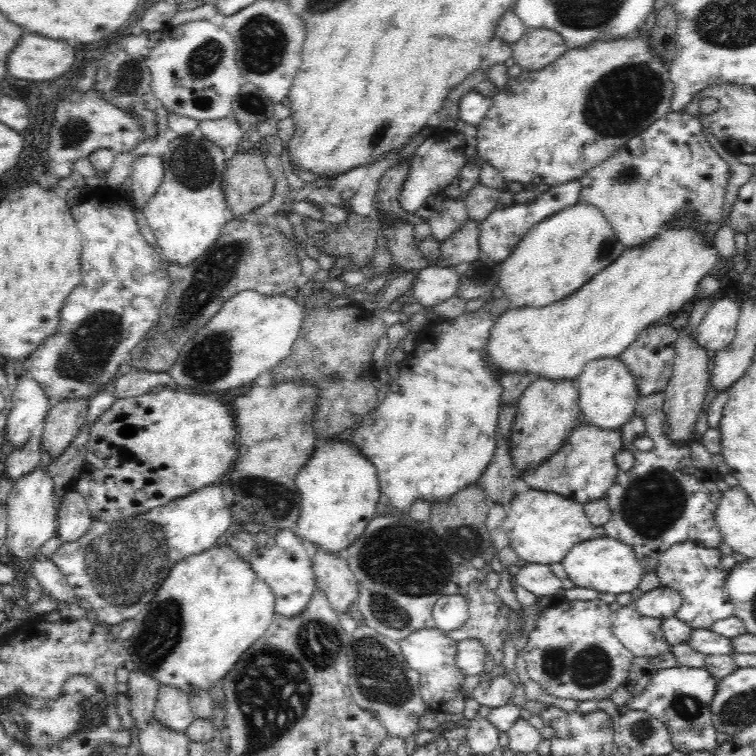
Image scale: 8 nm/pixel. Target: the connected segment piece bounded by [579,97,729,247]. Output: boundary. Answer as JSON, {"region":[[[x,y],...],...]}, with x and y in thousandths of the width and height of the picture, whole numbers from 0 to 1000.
{"region":[[[937,128],[926,134],[921,153],[905,146],[885,148],[766,237],[770,245],[766,265],[780,269],[799,280],[799,286],[812,299],[813,312],[820,323],[835,327],[854,317],[862,317],[868,310],[873,310],[873,303],[893,287],[893,280],[899,276],[905,279],[915,276],[918,284],[926,290],[923,303],[938,315],[938,320],[944,317],[947,306],[952,302],[952,283],[964,220],[931,181],[929,159],[933,153],[947,148],[951,142],[950,131]]]}

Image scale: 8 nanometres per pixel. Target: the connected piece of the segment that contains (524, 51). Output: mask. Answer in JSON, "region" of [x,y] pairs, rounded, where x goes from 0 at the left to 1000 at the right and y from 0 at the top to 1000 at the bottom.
{"region":[[[728,38],[697,40],[683,56],[673,60],[676,75],[681,85],[685,85],[690,94],[701,95],[709,95],[724,85],[733,82],[750,65],[743,49]]]}

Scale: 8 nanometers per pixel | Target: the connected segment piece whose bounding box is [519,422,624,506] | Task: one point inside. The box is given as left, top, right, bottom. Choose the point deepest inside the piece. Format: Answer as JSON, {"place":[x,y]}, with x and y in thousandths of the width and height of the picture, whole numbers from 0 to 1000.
{"place":[771,619]}

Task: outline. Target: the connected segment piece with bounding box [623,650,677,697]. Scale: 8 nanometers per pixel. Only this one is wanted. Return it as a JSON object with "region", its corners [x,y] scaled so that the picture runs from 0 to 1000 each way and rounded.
{"region":[[[886,860],[870,868],[839,869],[831,885],[831,897],[824,906],[836,921],[847,921],[868,889],[896,881],[894,869]]]}

